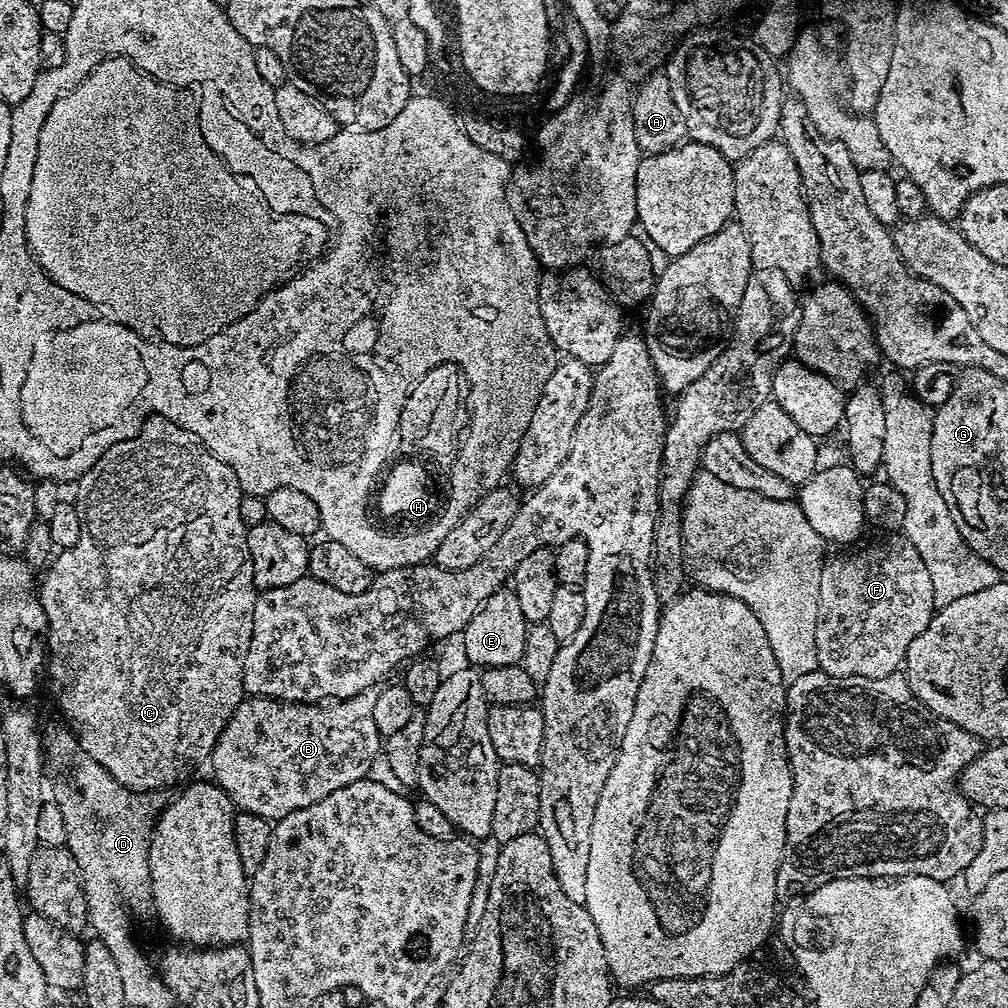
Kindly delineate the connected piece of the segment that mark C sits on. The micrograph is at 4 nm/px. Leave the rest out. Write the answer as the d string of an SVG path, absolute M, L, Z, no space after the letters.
M149 416L145 420L143 426L140 427L140 433L134 438L118 442L114 446L110 446L110 450L106 450L106 454L102 454L102 458L98 458L98 462L94 462L94 466L90 466L90 470L86 470L86 474L81 476L78 481L80 489L74 497L75 503L80 510L80 521L82 522L82 534L78 538L78 542L74 542L74 546L63 549L48 565L43 573L44 581L41 579L38 584L38 595L40 605L46 614L46 622L48 623L48 631L46 633L46 672L52 675L52 692L56 695L56 704L60 707L60 712L65 716L67 727L76 733L82 750L90 758L94 758L94 762L101 764L107 772L115 778L122 786L129 788L131 792L150 792L156 788L171 789L173 786L179 785L180 779L187 777L191 770L202 758L212 755L212 748L216 745L216 739L220 737L220 731L224 728L224 723L228 721L228 717L232 715L240 701L245 699L244 690L244 663L246 662L246 654L250 650L250 638L254 630L254 606L258 589L254 582L254 566L250 558L250 550L248 549L248 528L244 524L244 516L240 513L240 499L242 493L240 491L240 483L234 474L234 470L230 470L230 466L226 466L226 462L219 460L217 456L210 451L206 445L202 443L194 434L190 434L190 430L186 430L182 426L178 426L174 422L170 422L161 416Z

